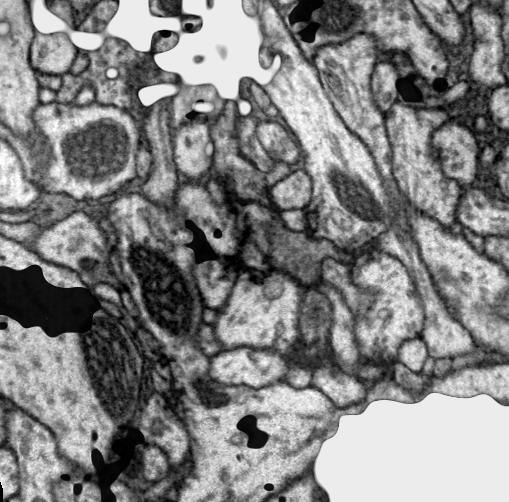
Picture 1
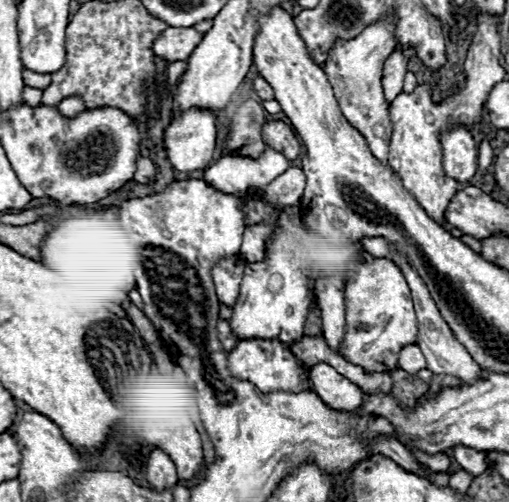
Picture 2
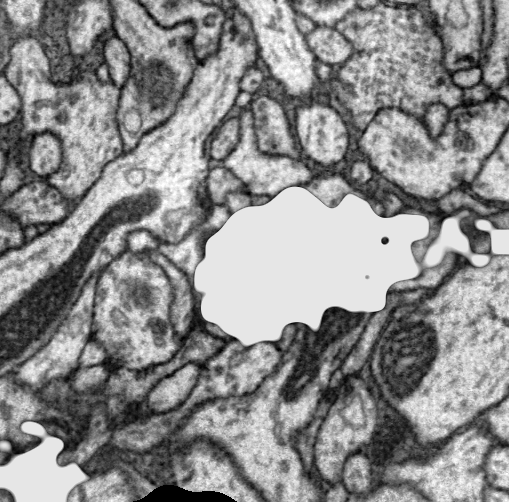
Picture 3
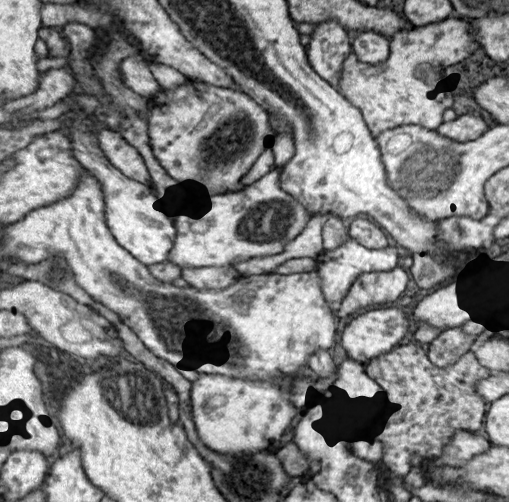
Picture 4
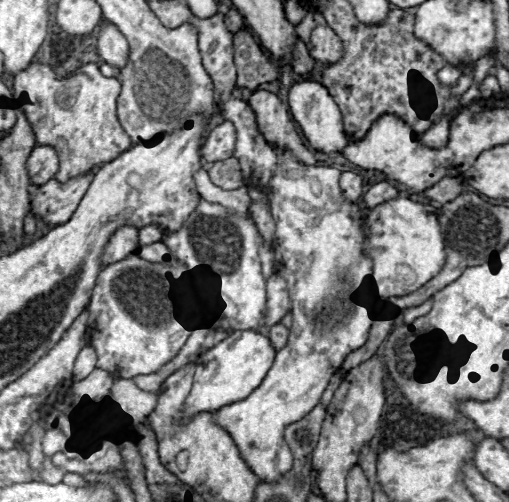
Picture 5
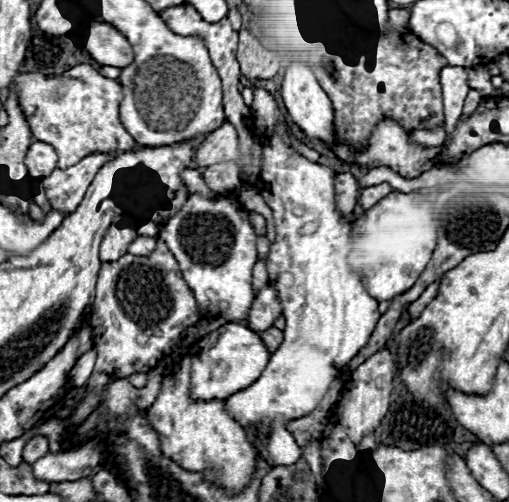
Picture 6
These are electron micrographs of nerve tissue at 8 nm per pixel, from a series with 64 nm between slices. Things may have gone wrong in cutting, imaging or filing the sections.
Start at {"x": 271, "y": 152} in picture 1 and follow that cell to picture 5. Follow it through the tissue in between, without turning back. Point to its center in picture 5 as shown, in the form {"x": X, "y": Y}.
{"x": 220, "y": 146}

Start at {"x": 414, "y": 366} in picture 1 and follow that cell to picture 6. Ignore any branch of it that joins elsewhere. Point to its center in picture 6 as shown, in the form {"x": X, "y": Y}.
{"x": 83, "y": 369}

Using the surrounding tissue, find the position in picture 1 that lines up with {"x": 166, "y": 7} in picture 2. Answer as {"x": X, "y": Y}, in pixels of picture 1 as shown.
{"x": 169, "y": 10}

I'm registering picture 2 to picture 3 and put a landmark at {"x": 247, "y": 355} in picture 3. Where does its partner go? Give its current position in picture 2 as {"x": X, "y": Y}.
{"x": 268, "y": 353}

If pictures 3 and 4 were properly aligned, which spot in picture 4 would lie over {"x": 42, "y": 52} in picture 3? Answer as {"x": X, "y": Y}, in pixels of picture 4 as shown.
{"x": 473, "y": 55}

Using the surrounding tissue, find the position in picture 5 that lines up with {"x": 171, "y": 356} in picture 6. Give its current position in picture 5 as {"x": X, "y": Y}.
{"x": 178, "y": 362}

